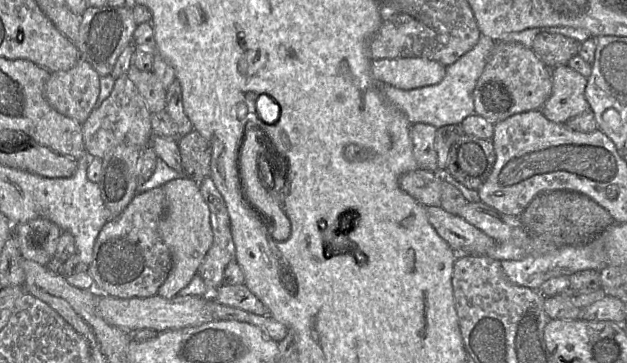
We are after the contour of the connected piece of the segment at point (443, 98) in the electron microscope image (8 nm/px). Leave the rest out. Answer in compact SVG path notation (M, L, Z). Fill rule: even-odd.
M481 34L479 41L471 50L446 67L446 74L438 84L411 90L383 85L382 91L385 97L406 115L411 124L426 123L437 129L451 124L461 125L466 117L475 114L473 91L494 50L495 43L491 38Z

